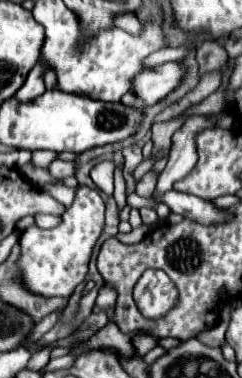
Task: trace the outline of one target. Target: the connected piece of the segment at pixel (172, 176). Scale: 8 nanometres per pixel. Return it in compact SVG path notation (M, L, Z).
M192 116L184 124L184 128L172 136L170 160L168 160L168 166L164 168L164 172L158 176L158 184L156 184L158 194L166 194L168 190L172 190L172 184L178 182L180 178L184 178L194 168L194 164L198 160L194 136L204 128L214 128L214 122L204 116Z

